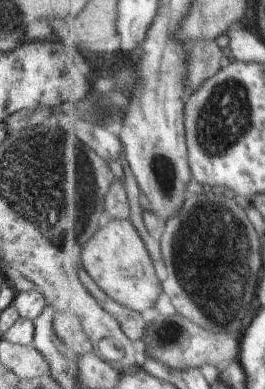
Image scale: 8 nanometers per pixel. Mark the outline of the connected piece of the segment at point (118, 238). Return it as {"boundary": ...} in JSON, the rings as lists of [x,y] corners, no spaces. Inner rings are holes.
{"boundary":[[[107,218],[96,235],[85,243],[82,254],[82,266],[94,278],[108,296],[122,305],[152,315],[154,305],[162,295],[162,282],[156,275],[156,267],[150,259],[150,253],[130,219]]]}

